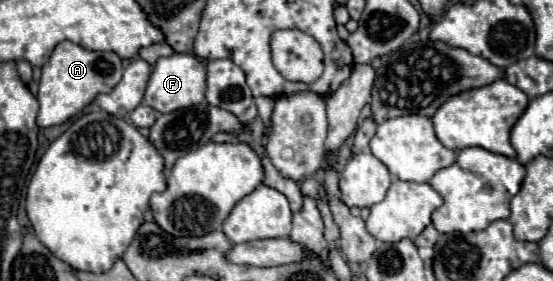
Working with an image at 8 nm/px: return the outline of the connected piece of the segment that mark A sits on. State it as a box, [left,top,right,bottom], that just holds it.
[38,42,124,128]

